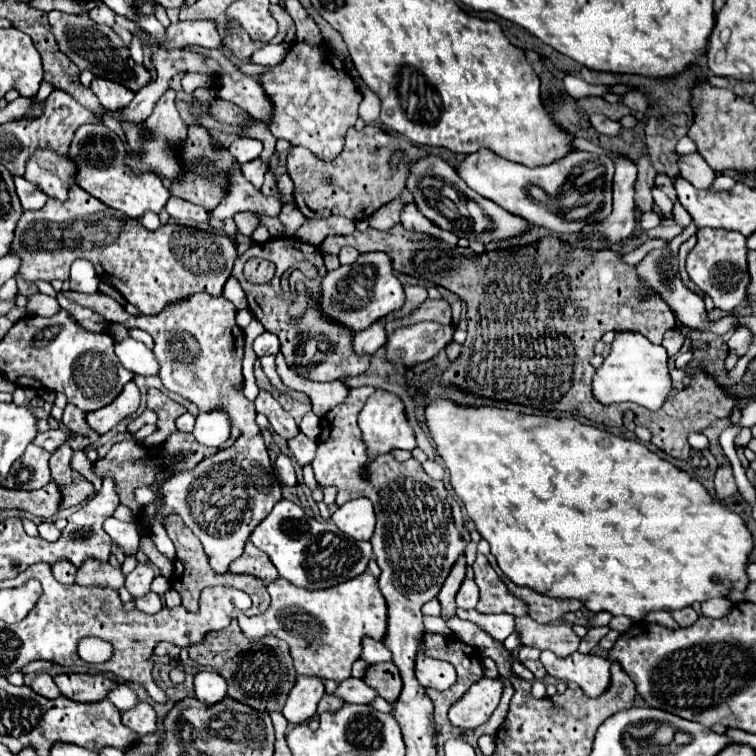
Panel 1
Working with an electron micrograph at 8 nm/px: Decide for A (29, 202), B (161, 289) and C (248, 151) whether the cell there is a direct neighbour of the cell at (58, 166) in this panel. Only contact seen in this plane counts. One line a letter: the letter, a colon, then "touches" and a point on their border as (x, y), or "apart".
A: touches (34, 186)
B: touches (60, 200)
C: apart

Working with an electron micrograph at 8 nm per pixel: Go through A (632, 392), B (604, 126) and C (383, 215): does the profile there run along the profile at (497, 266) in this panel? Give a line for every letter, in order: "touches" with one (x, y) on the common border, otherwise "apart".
A: touches (623, 402)
B: apart
C: touches (383, 229)

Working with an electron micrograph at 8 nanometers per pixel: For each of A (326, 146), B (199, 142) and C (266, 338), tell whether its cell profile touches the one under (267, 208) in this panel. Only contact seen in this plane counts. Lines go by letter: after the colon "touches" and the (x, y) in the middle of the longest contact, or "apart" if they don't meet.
A: apart
B: touches (226, 188)
C: apart

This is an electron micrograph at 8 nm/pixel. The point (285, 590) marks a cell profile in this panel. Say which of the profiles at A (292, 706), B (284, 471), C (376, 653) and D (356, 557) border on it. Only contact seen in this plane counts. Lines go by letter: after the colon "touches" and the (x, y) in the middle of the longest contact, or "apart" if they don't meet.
A: touches (312, 675)
B: apart
C: touches (364, 639)
D: touches (320, 588)

